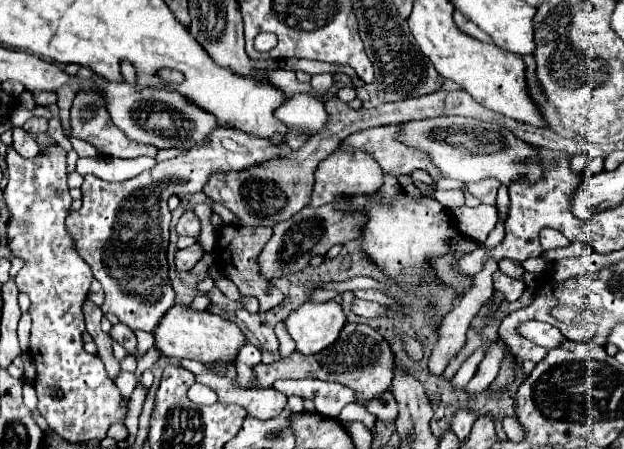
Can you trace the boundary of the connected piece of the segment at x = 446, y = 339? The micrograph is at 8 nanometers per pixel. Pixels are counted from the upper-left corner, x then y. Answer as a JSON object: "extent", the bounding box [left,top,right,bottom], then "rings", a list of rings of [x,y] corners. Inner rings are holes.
{"extent":[428,259,498,375],"rings":[[[494,259],[484,261],[484,269],[474,275],[474,285],[470,287],[470,291],[460,299],[460,303],[456,305],[456,309],[446,315],[442,327],[438,329],[440,339],[438,339],[438,343],[434,345],[432,355],[428,357],[428,371],[430,371],[432,375],[442,375],[442,371],[444,371],[446,365],[448,365],[448,361],[464,347],[464,343],[466,343],[466,331],[468,331],[468,327],[470,327],[470,321],[474,319],[474,315],[482,309],[482,305],[484,305],[484,303],[492,297],[492,293],[494,293],[494,285],[492,285],[492,273],[494,273],[494,271],[498,271],[498,261],[494,261]]]}

